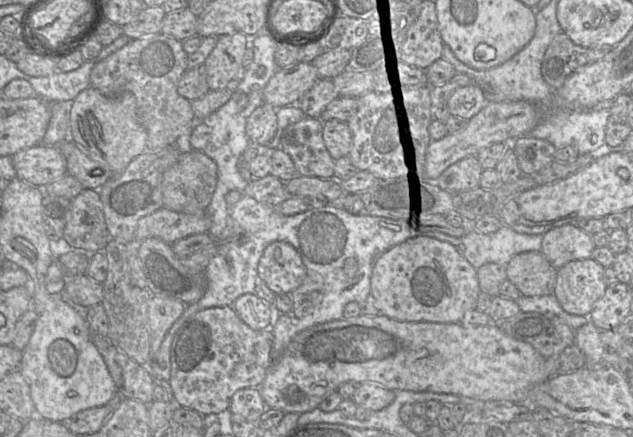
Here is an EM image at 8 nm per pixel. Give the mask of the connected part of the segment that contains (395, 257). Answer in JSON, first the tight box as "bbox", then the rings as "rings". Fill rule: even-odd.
{"bbox":[370,236,481,323],"rings":[[[429,236],[409,238],[384,252],[373,267],[370,288],[379,314],[398,321],[436,323],[459,323],[467,311],[476,308],[481,292],[477,269],[452,244]]]}

